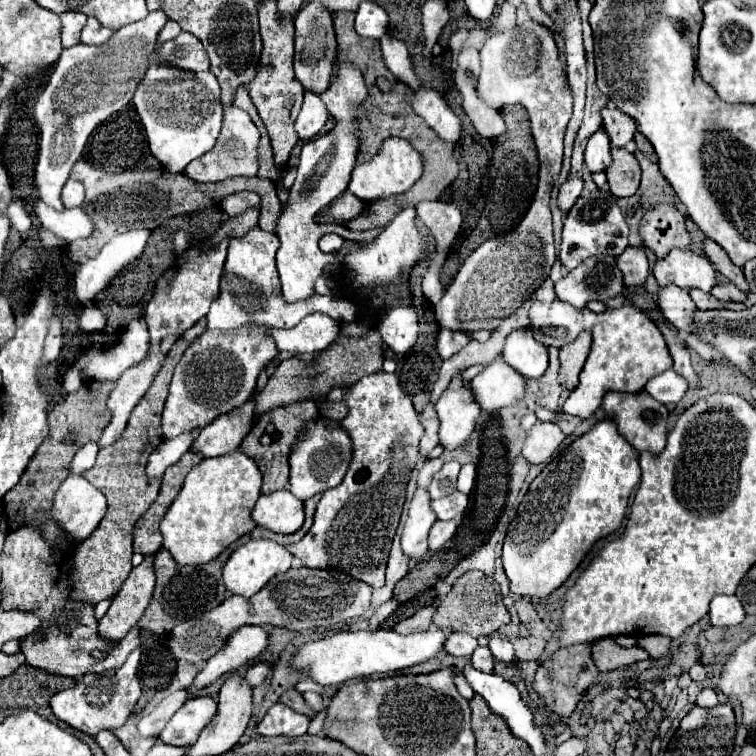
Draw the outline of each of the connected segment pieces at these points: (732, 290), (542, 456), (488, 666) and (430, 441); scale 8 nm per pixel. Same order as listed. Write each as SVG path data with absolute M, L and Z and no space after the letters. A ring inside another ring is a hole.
M718 284L712 288L712 296L722 302L746 302L746 294L740 292L734 284Z
M538 420L526 436L526 442L522 446L522 456L526 456L530 464L542 464L558 450L564 438L566 434L556 424Z
M478 646L470 658L470 662L474 664L474 668L482 670L482 672L492 672L494 670L494 656L490 652L488 646Z
M434 418L434 420L424 420L422 424L426 428L426 434L420 440L420 450L422 450L422 454L430 454L438 446L438 426L440 426L440 422Z

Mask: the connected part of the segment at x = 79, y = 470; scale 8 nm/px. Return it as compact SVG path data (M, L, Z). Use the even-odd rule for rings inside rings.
M94 442L84 444L70 462L70 474L84 474L86 470L90 470L96 462L96 454L98 454L98 444Z

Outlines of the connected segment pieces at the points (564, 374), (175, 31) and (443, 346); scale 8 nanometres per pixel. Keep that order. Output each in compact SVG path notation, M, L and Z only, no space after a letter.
M582 332L574 342L566 344L560 348L560 374L558 374L558 382L564 388L576 388L578 386L578 376L584 368L584 362L590 354L590 334Z
M168 20L166 22L166 26L162 28L162 32L160 32L160 36L158 36L158 42L162 44L162 42L166 42L166 40L170 40L170 38L174 38L174 36L178 36L180 34L180 26L176 24L176 22L172 22L172 20Z
M442 328L440 334L438 334L438 352L440 356L446 360L450 358L452 354L456 354L460 348L464 348L468 344L468 336L460 330L448 330L448 328Z

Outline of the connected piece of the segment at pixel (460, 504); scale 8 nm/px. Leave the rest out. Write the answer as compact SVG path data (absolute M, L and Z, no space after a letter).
M458 490L440 500L432 500L432 508L434 508L438 520L452 520L456 516L462 516L466 506L468 506L468 496Z

